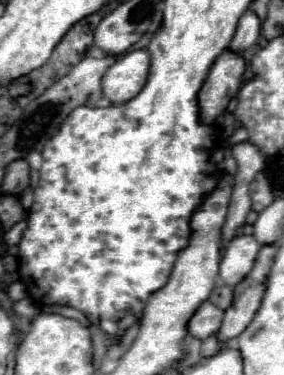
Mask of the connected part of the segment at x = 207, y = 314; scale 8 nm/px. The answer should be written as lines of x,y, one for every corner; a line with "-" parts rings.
204,301
200,305
200,309
194,313
194,317
188,323
188,333
200,341
208,339
210,335
214,335
222,323
222,315
224,311
218,309
214,303

